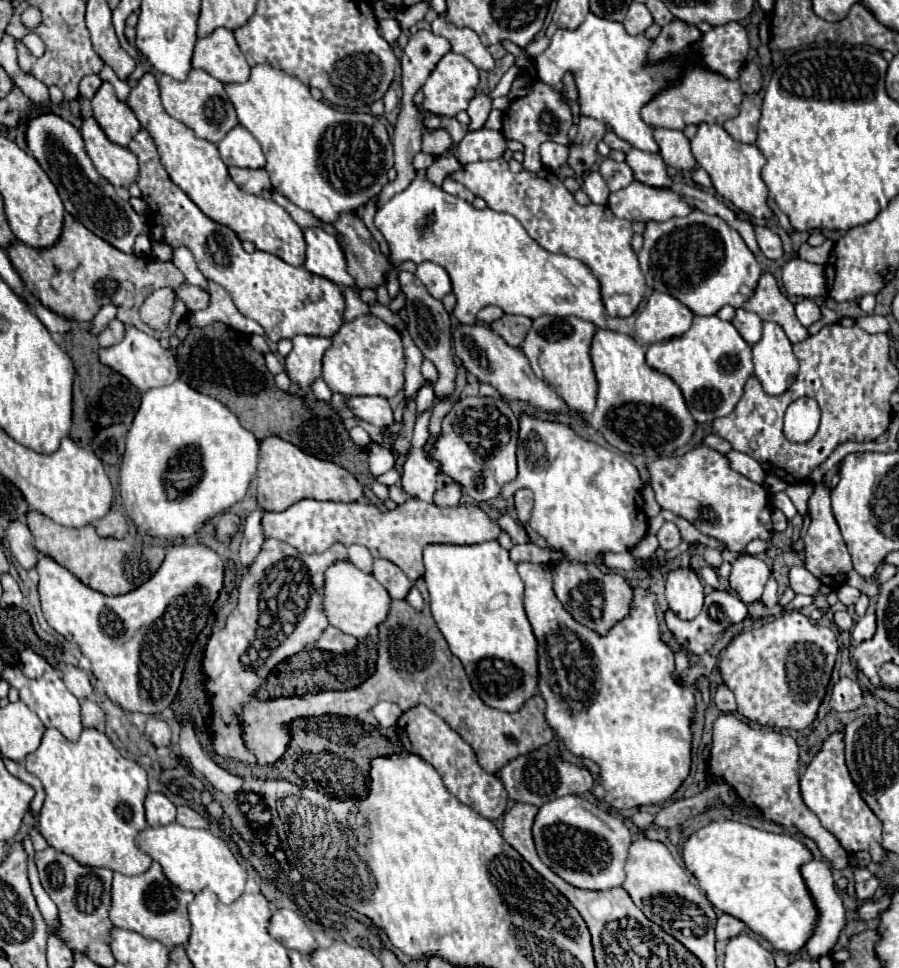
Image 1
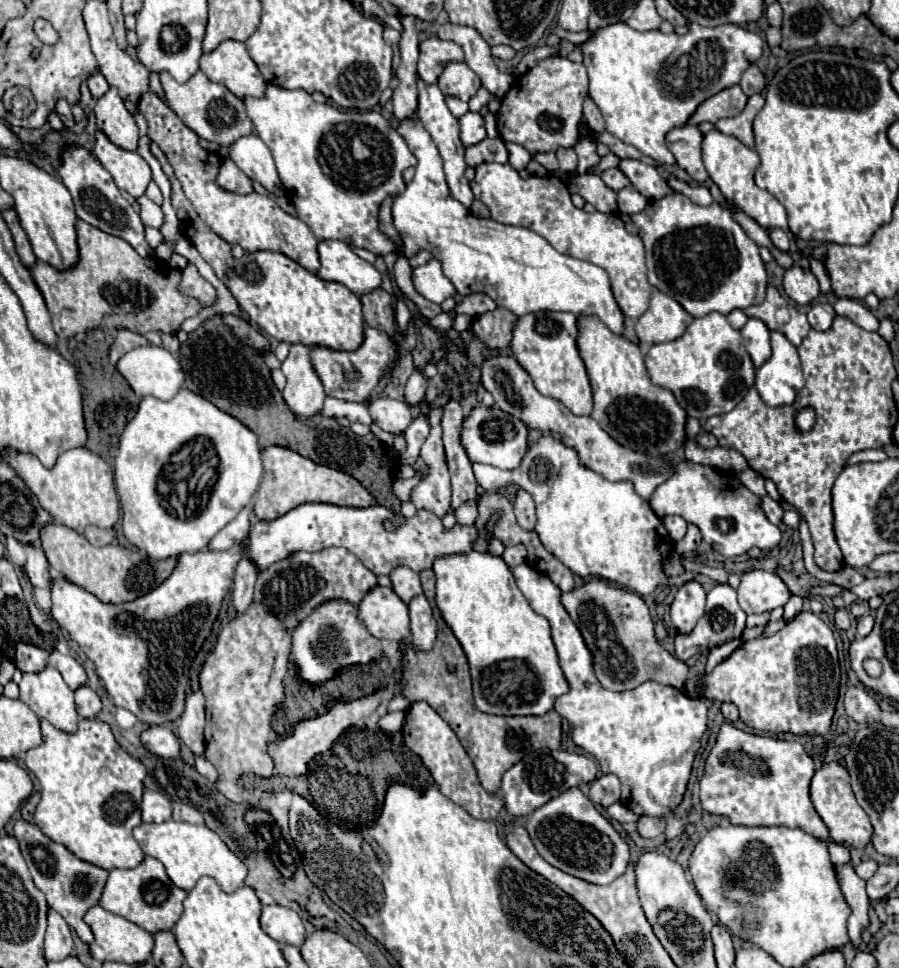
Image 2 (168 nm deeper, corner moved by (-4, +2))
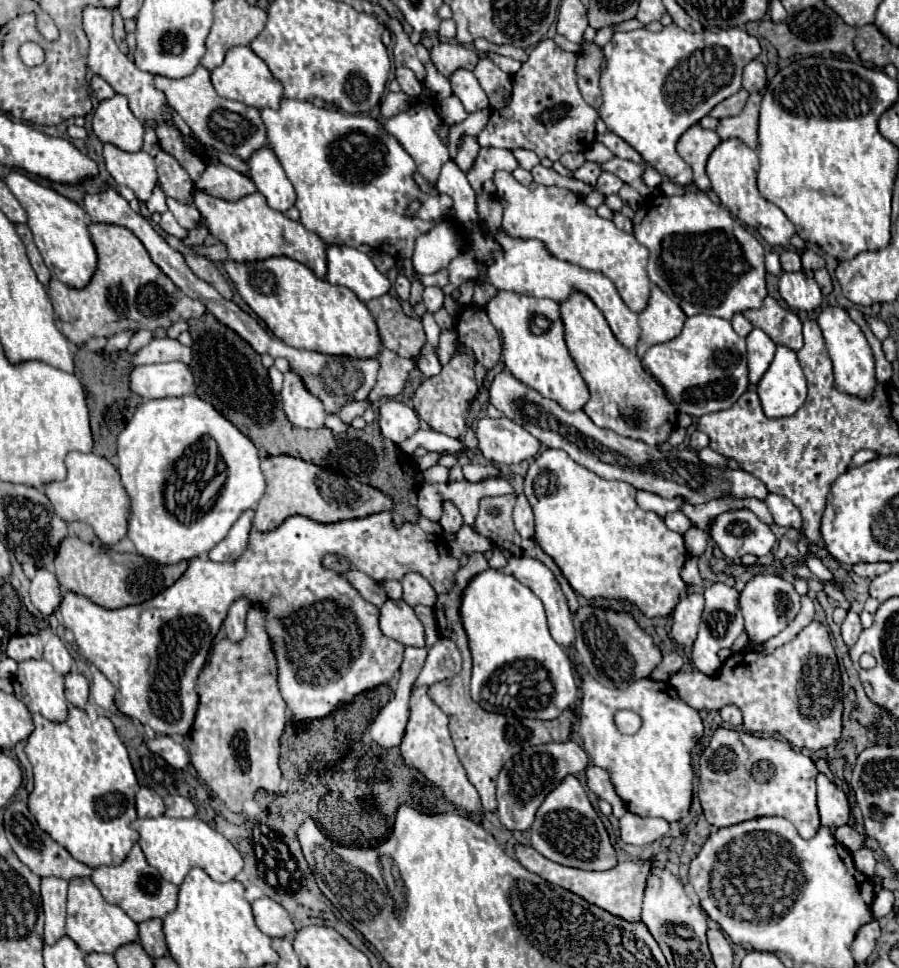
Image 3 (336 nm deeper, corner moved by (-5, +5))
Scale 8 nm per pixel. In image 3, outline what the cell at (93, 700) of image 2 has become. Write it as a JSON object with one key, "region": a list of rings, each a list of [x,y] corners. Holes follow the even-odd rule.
{"region":[[[70,671],[66,677],[66,699],[80,709],[86,709],[90,697],[90,683],[78,671]]]}

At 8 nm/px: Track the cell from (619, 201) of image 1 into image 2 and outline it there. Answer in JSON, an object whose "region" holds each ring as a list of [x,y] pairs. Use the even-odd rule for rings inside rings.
{"region":[[[627,186],[627,188],[623,188],[619,192],[617,204],[619,204],[619,212],[621,214],[629,214],[631,216],[631,214],[641,212],[647,206],[647,200],[639,192],[635,192],[631,186]]]}

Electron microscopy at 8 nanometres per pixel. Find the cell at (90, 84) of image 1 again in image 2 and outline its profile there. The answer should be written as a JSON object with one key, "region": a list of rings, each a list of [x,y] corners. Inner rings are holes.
{"region":[[[93,74],[93,76],[87,80],[87,84],[89,84],[89,90],[91,90],[91,94],[93,94],[95,100],[99,100],[99,98],[109,90],[109,84],[107,84],[107,80],[105,80],[101,74]]]}

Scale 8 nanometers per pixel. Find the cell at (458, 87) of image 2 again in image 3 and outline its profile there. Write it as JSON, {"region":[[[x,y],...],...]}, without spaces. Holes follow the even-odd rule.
{"region":[[[456,69],[450,75],[450,83],[452,83],[452,93],[462,101],[462,105],[464,105],[464,109],[468,113],[474,113],[474,111],[490,107],[488,95],[480,87],[480,83],[478,83],[478,79],[474,77],[472,71]]]}

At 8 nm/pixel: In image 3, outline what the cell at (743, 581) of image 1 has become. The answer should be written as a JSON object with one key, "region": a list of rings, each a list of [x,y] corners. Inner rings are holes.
{"region":[[[754,575],[744,591],[740,593],[740,609],[746,621],[746,631],[752,641],[756,643],[766,643],[770,637],[778,635],[800,611],[800,595],[796,593],[794,585],[784,581],[778,575]]]}

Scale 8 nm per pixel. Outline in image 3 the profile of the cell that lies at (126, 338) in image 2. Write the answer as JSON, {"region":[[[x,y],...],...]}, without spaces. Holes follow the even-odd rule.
{"region":[[[152,339],[146,347],[138,349],[132,353],[132,363],[134,365],[144,365],[144,363],[158,363],[158,361],[182,361],[190,363],[190,347],[180,345],[176,339]]]}

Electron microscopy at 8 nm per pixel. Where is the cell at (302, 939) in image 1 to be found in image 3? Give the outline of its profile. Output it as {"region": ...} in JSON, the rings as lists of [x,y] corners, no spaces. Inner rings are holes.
{"region":[[[264,897],[258,901],[252,901],[252,911],[256,917],[256,925],[262,933],[268,937],[286,937],[296,935],[296,927],[292,923],[290,913],[276,901]]]}

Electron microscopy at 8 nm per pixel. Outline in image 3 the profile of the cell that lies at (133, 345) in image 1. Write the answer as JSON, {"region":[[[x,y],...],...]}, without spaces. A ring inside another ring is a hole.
{"region":[[[184,363],[138,365],[130,373],[130,389],[144,399],[182,397],[194,393],[194,377]]]}

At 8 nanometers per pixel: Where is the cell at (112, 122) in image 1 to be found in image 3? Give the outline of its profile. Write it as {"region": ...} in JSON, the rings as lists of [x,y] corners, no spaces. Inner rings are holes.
{"region":[[[114,95],[112,99],[100,101],[94,109],[92,127],[102,143],[112,143],[130,153],[142,149],[144,129],[140,119],[136,119],[130,111],[124,95]]]}

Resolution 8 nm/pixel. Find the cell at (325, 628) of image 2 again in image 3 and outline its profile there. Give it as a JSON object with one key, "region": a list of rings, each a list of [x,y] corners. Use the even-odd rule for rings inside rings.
{"region":[[[380,511],[360,519],[346,519],[336,523],[318,523],[304,515],[288,517],[280,527],[272,531],[256,531],[249,535],[246,551],[236,561],[214,563],[208,557],[194,557],[188,563],[186,573],[170,585],[164,593],[140,605],[128,605],[120,609],[104,609],[92,603],[88,597],[66,591],[58,613],[64,627],[74,633],[82,655],[94,663],[116,689],[116,707],[138,719],[142,725],[150,725],[162,735],[184,735],[190,731],[196,717],[196,677],[206,661],[208,647],[216,637],[228,607],[238,597],[248,597],[254,603],[266,607],[266,629],[270,633],[274,653],[278,657],[278,685],[288,705],[288,717],[294,725],[308,719],[330,715],[338,705],[352,701],[354,695],[388,683],[400,669],[404,645],[382,635],[378,627],[378,607],[364,601],[360,593],[338,573],[330,573],[322,567],[326,553],[340,553],[348,557],[360,571],[374,577],[376,581],[402,579],[406,573],[416,571],[428,577],[436,593],[446,593],[452,587],[452,575],[460,567],[460,561],[450,555],[448,547],[416,523],[404,523],[400,529],[392,525],[392,511]],[[440,553],[446,553],[446,561],[440,561]],[[446,569],[446,575],[444,575]],[[184,619],[184,621],[182,621]]]}

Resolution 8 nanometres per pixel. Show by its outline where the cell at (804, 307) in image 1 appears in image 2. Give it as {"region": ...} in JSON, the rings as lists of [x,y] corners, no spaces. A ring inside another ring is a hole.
{"region":[[[817,302],[817,304],[813,304],[811,310],[807,312],[807,318],[809,318],[811,328],[813,328],[813,330],[821,330],[821,332],[825,332],[825,330],[831,328],[835,316],[837,316],[837,314],[835,314],[833,306],[827,304],[827,302],[825,302],[825,304]]]}

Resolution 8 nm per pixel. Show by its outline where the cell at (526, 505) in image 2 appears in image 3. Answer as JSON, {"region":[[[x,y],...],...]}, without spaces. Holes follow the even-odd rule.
{"region":[[[520,493],[516,497],[516,505],[514,505],[514,523],[518,533],[526,539],[526,537],[534,537],[534,513],[532,507],[526,499],[524,493]]]}

